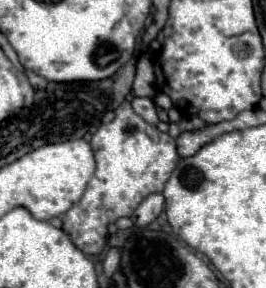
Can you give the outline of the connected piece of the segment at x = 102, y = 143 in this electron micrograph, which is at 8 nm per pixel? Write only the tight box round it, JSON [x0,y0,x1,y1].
[61,101,181,255]

